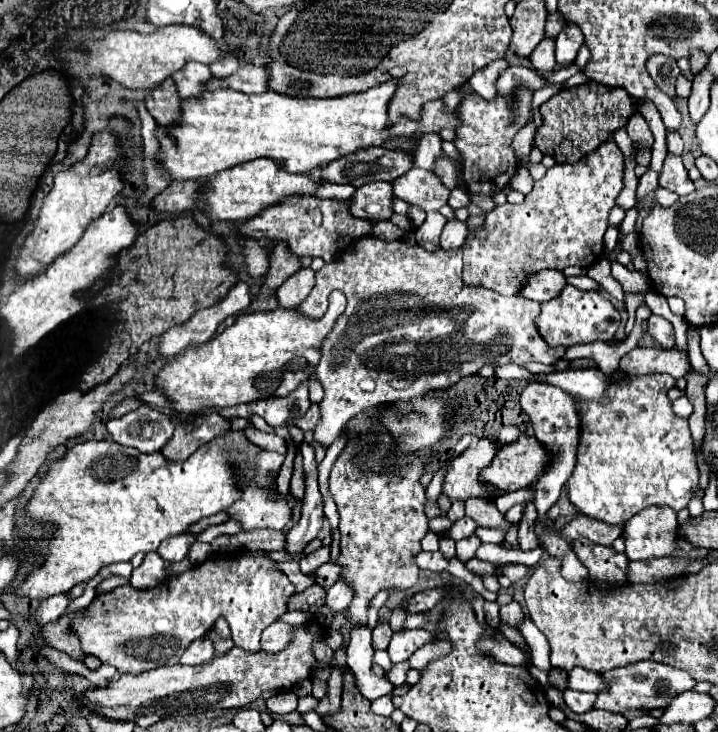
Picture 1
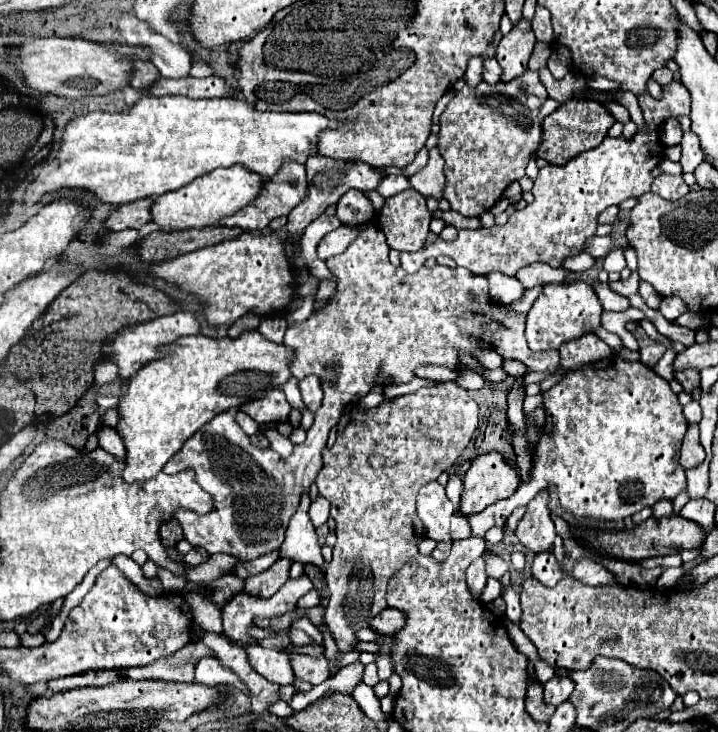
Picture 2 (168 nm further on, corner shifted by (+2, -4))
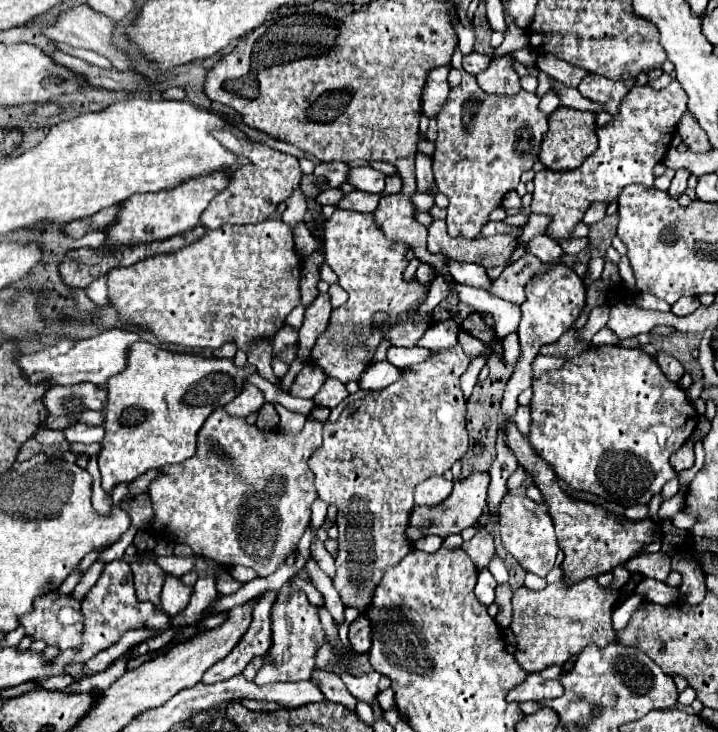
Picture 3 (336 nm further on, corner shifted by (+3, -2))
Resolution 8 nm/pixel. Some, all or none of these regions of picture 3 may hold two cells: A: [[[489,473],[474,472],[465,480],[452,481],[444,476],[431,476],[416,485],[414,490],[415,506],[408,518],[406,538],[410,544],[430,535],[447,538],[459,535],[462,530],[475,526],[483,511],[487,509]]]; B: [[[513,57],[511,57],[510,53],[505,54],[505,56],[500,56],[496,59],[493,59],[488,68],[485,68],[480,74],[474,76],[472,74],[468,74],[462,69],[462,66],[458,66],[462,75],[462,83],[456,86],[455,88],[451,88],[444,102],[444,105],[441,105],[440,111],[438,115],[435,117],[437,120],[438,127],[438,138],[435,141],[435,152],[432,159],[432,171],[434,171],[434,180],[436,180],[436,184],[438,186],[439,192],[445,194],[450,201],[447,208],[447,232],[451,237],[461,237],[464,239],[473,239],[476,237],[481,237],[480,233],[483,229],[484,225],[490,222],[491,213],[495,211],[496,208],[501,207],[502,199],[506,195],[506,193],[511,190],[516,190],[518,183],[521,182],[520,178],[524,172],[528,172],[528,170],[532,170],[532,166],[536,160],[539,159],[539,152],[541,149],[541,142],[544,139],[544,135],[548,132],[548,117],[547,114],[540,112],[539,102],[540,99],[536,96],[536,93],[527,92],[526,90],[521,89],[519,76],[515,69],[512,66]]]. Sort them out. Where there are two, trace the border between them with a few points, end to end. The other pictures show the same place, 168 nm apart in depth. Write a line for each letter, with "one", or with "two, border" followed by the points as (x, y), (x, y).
A: two, border (454, 481), (450, 494), (442, 501), (434, 505), (415, 505)
B: two, border (476, 76), (475, 82), (488, 94), (510, 96), (518, 93), (521, 89)

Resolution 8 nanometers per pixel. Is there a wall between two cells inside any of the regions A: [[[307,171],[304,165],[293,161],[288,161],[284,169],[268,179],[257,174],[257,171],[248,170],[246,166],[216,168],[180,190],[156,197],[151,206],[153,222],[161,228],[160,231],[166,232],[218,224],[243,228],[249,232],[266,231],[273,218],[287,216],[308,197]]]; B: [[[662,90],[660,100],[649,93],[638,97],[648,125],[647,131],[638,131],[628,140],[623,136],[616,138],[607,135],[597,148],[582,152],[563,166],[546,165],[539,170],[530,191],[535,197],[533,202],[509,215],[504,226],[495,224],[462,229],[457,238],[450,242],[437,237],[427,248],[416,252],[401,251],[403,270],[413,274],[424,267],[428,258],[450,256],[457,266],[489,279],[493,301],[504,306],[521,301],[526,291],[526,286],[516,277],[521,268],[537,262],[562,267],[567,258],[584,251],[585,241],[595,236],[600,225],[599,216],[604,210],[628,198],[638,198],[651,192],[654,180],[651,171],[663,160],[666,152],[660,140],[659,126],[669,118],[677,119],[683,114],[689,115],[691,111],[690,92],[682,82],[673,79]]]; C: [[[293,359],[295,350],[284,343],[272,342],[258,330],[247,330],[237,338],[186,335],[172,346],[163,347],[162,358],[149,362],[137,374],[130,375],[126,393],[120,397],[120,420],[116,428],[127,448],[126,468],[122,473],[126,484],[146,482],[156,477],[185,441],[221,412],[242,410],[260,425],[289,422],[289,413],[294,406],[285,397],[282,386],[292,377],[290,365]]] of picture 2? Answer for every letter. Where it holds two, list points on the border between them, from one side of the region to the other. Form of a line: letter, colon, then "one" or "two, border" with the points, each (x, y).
A: two, border (266, 179), (263, 190), (251, 204), (225, 217), (220, 223)
B: two, border (515, 276), (491, 272), (486, 277)
C: two, border (281, 389), (271, 389), (264, 396), (256, 400), (247, 401), (238, 409)

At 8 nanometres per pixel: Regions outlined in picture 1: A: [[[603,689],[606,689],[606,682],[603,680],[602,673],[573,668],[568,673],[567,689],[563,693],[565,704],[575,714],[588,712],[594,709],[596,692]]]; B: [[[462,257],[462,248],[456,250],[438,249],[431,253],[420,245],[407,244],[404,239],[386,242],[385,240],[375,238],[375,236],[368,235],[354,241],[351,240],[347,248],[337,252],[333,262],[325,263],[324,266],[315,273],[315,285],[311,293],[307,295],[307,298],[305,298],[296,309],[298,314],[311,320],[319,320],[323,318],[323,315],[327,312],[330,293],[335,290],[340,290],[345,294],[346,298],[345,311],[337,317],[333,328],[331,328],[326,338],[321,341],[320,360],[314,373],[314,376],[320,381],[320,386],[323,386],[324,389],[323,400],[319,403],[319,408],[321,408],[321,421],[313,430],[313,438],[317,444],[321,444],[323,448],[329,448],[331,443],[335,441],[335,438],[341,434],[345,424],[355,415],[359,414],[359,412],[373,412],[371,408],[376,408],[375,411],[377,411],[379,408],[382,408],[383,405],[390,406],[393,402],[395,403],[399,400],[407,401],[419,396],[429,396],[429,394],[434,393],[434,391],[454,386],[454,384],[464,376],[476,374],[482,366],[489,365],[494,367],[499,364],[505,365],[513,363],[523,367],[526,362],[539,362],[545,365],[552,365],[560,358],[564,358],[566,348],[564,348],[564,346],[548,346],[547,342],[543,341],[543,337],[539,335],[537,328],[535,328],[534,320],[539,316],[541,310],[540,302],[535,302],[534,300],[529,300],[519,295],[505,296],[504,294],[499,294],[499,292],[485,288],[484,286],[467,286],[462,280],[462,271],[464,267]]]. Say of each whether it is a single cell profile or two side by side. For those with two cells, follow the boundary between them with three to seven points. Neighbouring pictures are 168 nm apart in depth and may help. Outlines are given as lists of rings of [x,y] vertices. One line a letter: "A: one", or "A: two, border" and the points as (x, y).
A: two, border (567, 689), (593, 691), (595, 693)
B: one

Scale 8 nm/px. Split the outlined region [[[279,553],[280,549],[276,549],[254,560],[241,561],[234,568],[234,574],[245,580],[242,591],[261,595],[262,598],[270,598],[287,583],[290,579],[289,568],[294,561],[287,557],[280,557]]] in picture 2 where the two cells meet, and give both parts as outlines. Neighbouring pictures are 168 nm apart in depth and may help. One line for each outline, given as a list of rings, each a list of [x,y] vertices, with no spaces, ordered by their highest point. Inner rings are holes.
[[[276,549],[268,554],[261,555],[261,557],[255,558],[254,560],[241,561],[234,568],[233,572],[237,577],[242,578],[242,580],[250,578],[250,576],[261,574],[261,572],[268,570],[272,564],[280,558],[279,553],[280,549]]]
[[[287,557],[278,558],[265,572],[245,579],[242,591],[248,591],[252,595],[261,595],[262,598],[270,598],[290,579],[289,568],[291,568],[293,562]]]

